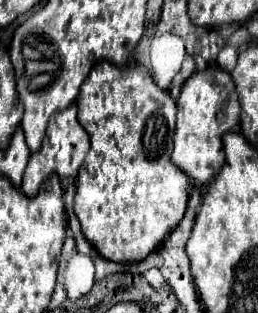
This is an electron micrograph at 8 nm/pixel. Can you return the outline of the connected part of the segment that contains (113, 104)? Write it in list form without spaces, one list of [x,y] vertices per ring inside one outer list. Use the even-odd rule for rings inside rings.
[[[102,60],[94,64],[86,76],[78,104],[78,122],[90,134],[90,152],[82,170],[76,176],[74,210],[82,224],[86,240],[104,256],[114,262],[144,260],[144,256],[158,248],[158,244],[182,220],[188,202],[190,178],[170,160],[172,136],[176,124],[176,100],[168,90],[162,90],[152,80],[150,72],[136,62],[124,66]]]

